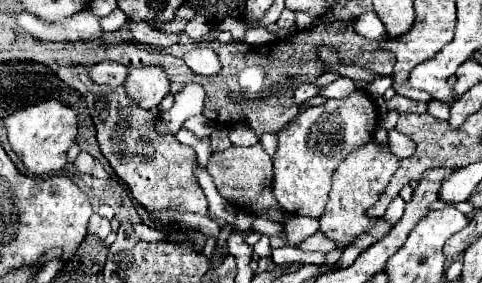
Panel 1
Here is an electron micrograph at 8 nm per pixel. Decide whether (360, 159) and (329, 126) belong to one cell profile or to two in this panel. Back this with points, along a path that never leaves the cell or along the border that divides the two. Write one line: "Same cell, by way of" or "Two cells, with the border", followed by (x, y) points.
Two cells, with the border (327, 203), (330, 191), (332, 190), (332, 175), (334, 175), (339, 162), (344, 160), (352, 151), (355, 151), (355, 148), (367, 145), (374, 139)

